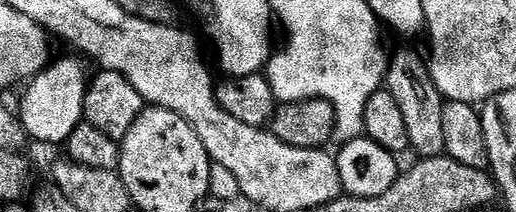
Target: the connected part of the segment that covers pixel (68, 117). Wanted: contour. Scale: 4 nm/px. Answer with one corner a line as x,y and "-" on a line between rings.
57,60
48,63
47,67
22,89
23,101
17,104
17,111
32,141
40,140
43,144
63,146
75,127
84,123
83,107
89,72
75,60

